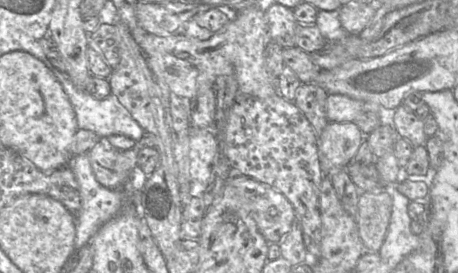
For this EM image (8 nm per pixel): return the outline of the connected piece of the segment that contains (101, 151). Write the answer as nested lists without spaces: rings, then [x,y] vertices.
[[[100,138],[87,154],[96,180],[108,189],[122,189],[129,180],[127,159],[122,156],[122,151],[113,147],[107,138]]]

